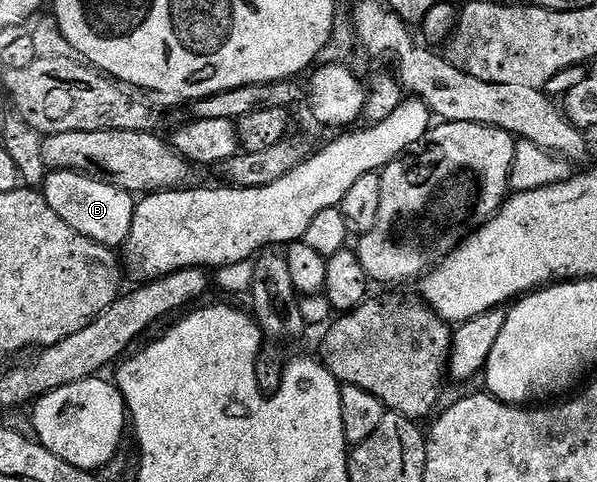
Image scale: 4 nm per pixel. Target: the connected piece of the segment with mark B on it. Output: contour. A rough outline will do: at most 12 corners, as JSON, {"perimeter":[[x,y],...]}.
{"perimeter":[[69,169],[44,202],[87,241],[123,246],[136,201]]}

